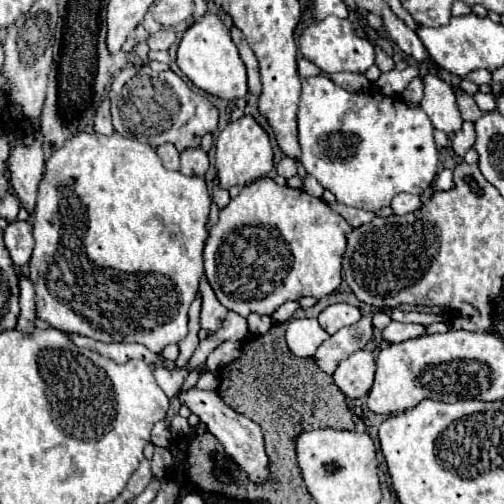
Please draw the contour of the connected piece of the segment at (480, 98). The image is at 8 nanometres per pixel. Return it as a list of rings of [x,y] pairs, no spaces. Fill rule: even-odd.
[[[478,92],[478,94],[474,94],[474,98],[476,98],[476,104],[478,104],[478,108],[480,108],[482,112],[492,112],[492,110],[496,110],[496,102],[494,102],[494,96],[492,96],[492,94],[482,94],[482,92]]]

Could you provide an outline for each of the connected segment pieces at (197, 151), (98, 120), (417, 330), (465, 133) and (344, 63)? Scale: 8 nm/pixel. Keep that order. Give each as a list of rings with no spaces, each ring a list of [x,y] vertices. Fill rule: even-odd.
[[[194,148],[194,150],[184,150],[182,152],[182,174],[184,176],[204,176],[210,162],[208,156],[202,148]]]
[[[104,98],[102,104],[100,104],[98,110],[96,110],[94,130],[100,132],[100,134],[112,134],[112,132],[114,132],[112,120],[110,120],[110,100],[108,100],[108,98]]]
[[[390,322],[382,330],[382,340],[388,344],[404,342],[410,338],[418,338],[424,334],[424,326],[414,326],[414,324],[402,324],[402,322]]]
[[[464,122],[462,128],[452,138],[452,150],[456,152],[456,156],[464,158],[464,154],[474,146],[474,138],[476,138],[474,124],[472,122]]]
[[[334,16],[322,20],[318,26],[308,26],[298,38],[298,48],[300,48],[304,58],[312,60],[324,72],[342,72],[342,70],[346,70],[346,72],[364,74],[376,60],[374,46],[366,38],[358,38],[354,34],[352,22],[342,20],[342,18],[334,18]]]

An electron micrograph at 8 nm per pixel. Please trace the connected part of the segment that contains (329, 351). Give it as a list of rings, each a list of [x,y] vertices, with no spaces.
[[[362,318],[356,324],[346,326],[336,334],[332,334],[318,348],[318,352],[314,354],[314,360],[326,374],[332,376],[340,360],[348,358],[356,350],[362,350],[370,338],[372,338],[372,318]]]

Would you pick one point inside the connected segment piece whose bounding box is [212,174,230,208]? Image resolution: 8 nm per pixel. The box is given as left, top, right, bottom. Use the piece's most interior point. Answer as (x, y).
(220, 195)

